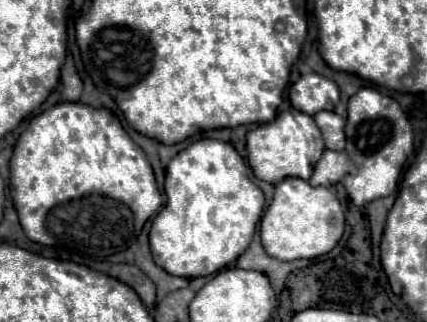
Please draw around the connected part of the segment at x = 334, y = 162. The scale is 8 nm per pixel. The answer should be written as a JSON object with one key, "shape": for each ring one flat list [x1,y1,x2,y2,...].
{"shape":[[326,150,314,168,310,184,312,186,334,186,348,174,348,168,350,168,350,158,346,152]]}

